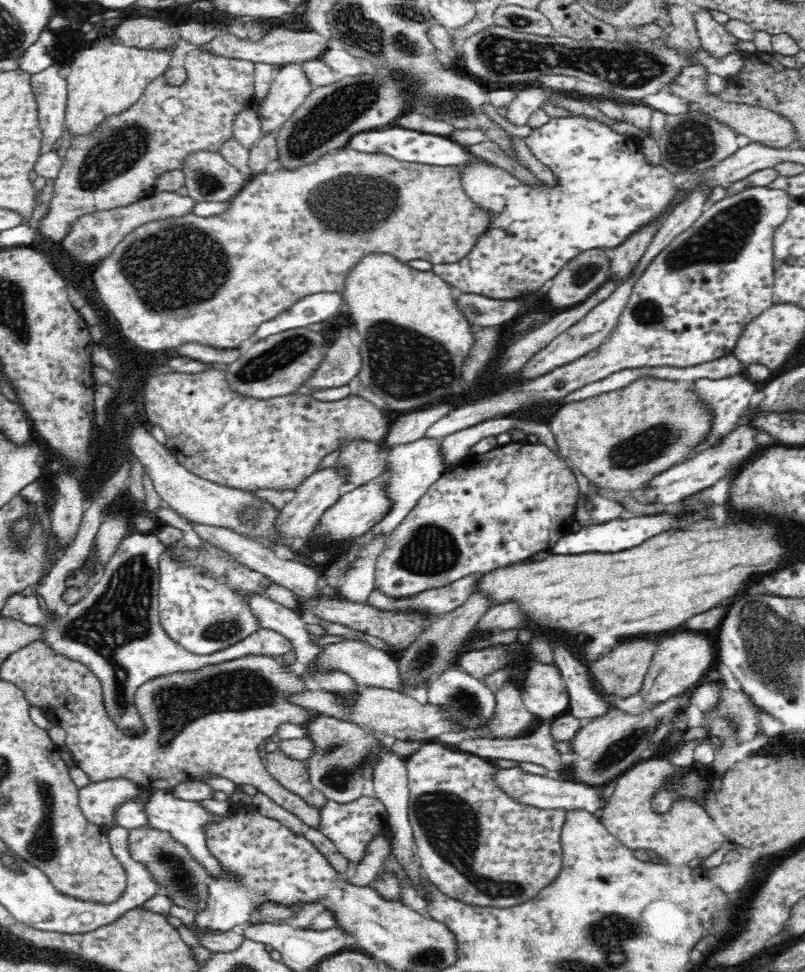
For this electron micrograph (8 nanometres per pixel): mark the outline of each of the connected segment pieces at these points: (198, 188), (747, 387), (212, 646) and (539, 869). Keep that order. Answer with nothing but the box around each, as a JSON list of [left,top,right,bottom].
[[182,151,250,202],[693,372,756,453],[158,539,275,654],[406,741,568,908]]

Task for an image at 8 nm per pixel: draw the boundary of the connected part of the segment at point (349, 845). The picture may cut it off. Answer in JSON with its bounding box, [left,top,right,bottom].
[316,795,390,864]

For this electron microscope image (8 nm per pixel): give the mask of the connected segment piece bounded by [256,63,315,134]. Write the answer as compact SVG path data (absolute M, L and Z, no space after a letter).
M302 63L282 64L280 69L273 75L269 94L266 95L263 104L256 107L264 134L272 132L272 130L279 130L304 102L304 99L314 90L314 84L309 81L305 70L301 66Z

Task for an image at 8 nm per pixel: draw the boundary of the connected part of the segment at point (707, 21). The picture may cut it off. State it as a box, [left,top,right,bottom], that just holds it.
[692,7,746,59]

